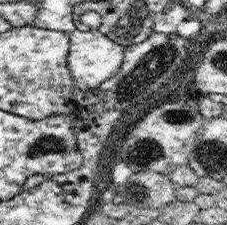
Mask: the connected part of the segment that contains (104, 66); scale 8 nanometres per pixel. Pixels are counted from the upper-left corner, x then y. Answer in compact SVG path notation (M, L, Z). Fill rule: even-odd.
M98 29L76 30L68 36L70 49L66 64L75 89L96 89L121 69L125 47Z

